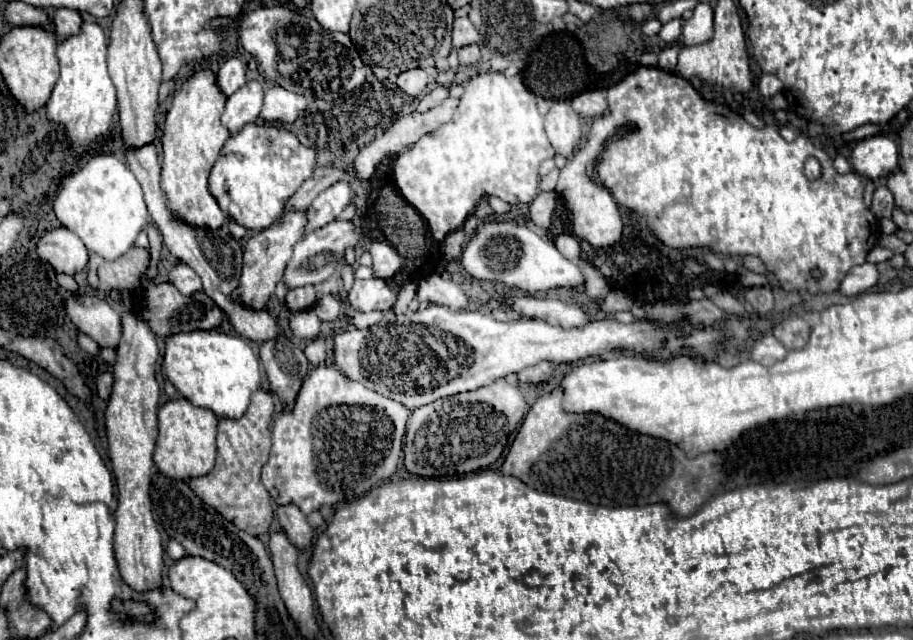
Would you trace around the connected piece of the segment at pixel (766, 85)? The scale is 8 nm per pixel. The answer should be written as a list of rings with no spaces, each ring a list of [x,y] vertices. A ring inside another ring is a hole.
[[[763,75],[759,79],[759,93],[761,93],[761,97],[771,99],[773,95],[777,95],[781,91],[783,91],[783,83],[779,81],[777,75]]]

